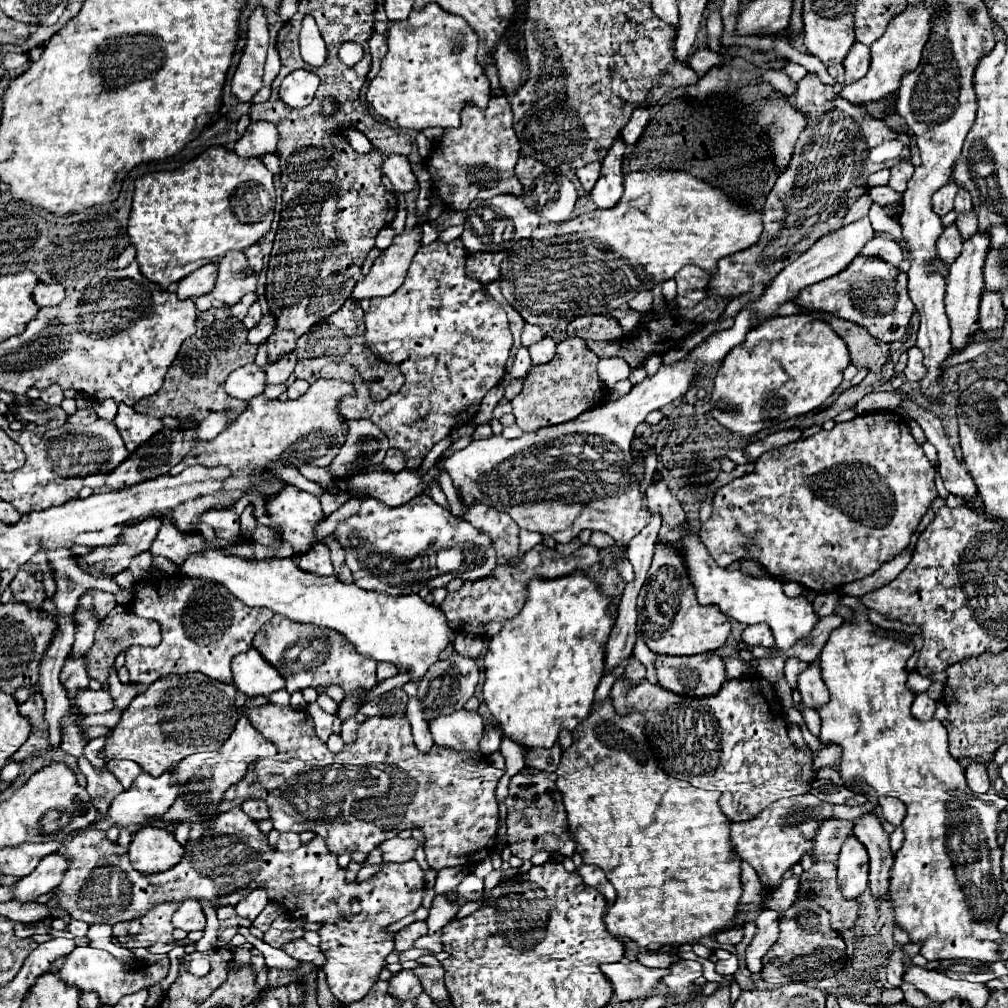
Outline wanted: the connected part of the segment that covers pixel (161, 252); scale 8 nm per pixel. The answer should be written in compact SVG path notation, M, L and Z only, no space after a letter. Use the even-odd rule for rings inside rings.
M224 146L208 148L196 160L174 172L154 172L138 178L128 222L128 236L136 248L136 262L140 264L142 276L162 288L168 288L170 284L186 278L198 266L222 260L228 250L246 250L270 232L274 204L276 194L272 174L262 160L240 158Z

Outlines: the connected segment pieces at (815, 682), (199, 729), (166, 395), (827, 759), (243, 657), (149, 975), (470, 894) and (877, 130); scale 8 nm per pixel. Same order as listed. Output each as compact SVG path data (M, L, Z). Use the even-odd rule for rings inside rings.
M812 662L804 672L798 674L798 684L796 688L802 694L802 704L810 708L818 708L830 700L828 688L820 676L820 666Z
M174 674L166 676L166 680L156 680L146 688L144 694L138 694L130 706L124 710L118 726L112 730L112 734L106 738L106 746L102 754L110 758L128 758L140 764L140 768L152 776L164 774L170 768L174 768L176 762L180 762L188 754L196 754L202 750L214 750L228 740L230 732L234 730L234 710L236 710L236 722L240 718L240 712L236 708L236 688L230 684L214 682L208 676L202 674Z
M210 308L206 312L200 312L196 318L196 324L198 324L196 334L182 344L180 354L176 356L174 364L168 368L168 374L160 392L134 404L136 412L148 414L154 418L172 416L180 420L194 418L202 422L210 412L226 410L228 424L232 424L246 410L248 402L228 396L224 392L224 382L230 372L234 372L236 368L244 364L254 362L258 346L246 340L248 330L238 318L230 316L228 308Z
M822 746L820 752L814 752L814 768L820 770L822 766L830 766L838 770L838 758L840 758L840 748Z
M254 648L234 656L232 674L236 688L246 696L270 696L286 686L286 680L282 680L278 670L270 668Z
M76 948L72 954L66 956L66 964L60 970L60 980L66 986L76 986L80 992L96 992L102 1004L116 1006L122 996L134 994L142 988L150 988L166 978L170 968L170 960L162 958L158 962L142 962L136 960L134 966L126 966L124 962L116 960L110 952L98 948Z
M468 874L458 886L458 894L466 900L480 900L484 894L484 880L474 874Z
M808 72L798 82L798 94L794 98L794 106L800 112L806 112L808 126L800 134L796 152L790 160L790 166L778 176L772 192L766 198L762 218L764 218L764 232L762 240L754 244L748 250L742 250L738 254L732 254L728 258L722 258L718 262L718 272L714 274L714 280L710 284L710 292L716 292L718 296L734 298L750 290L752 284L758 282L770 282L778 272L786 268L786 264L794 262L798 256L802 256L812 244L816 244L824 234L830 234L842 226L846 210L852 206L852 202L866 194L866 178L872 172L878 172L882 168L892 168L892 162L910 162L910 136L898 134L890 130L882 120L876 120L866 114L866 108L854 106L842 96L838 96L832 86L822 84L820 78L812 72Z

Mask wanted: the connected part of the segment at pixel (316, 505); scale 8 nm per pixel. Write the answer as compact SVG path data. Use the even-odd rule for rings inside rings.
M286 486L270 500L270 520L282 526L282 540L290 542L296 554L306 552L316 526L322 522L320 500L296 486Z

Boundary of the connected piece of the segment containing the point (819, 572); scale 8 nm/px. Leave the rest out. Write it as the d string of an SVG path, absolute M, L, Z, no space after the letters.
M868 412L864 416L852 418L850 422L836 424L830 432L822 430L822 432L818 432L818 434L806 438L806 440L798 440L798 442L780 446L776 450L764 452L756 460L756 470L752 474L734 478L728 486L722 486L716 492L714 512L702 524L700 540L708 548L710 556L716 560L716 564L722 566L722 568L728 568L736 560L750 558L750 560L760 562L766 568L766 572L772 578L780 580L780 582L798 582L806 590L812 590L812 592L818 592L818 594L820 592L834 592L834 590L840 590L848 582L862 580L862 578L874 574L884 562L892 560L900 550L904 550L910 544L910 538L916 532L922 516L926 514L930 504L938 498L938 492L936 492L936 486L934 486L934 476L936 476L936 470L932 468L932 464L924 456L922 446L916 444L916 440L912 438L908 422L900 414L896 414L896 412Z

